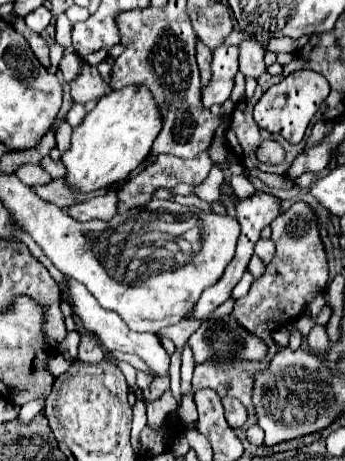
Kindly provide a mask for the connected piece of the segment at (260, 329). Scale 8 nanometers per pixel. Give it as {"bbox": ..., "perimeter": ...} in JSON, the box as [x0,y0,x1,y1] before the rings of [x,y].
{"bbox":[232,203,328,353],"perimeter":[[[294,203],[286,213],[278,215],[272,223],[272,241],[276,245],[274,259],[266,265],[262,277],[254,279],[250,291],[234,303],[232,317],[238,325],[242,325],[248,333],[256,335],[274,345],[274,353],[280,349],[270,333],[278,327],[284,327],[290,321],[296,321],[304,315],[308,303],[314,295],[326,291],[328,283],[328,263],[324,245],[318,235],[318,219],[314,211],[306,203]]]}

